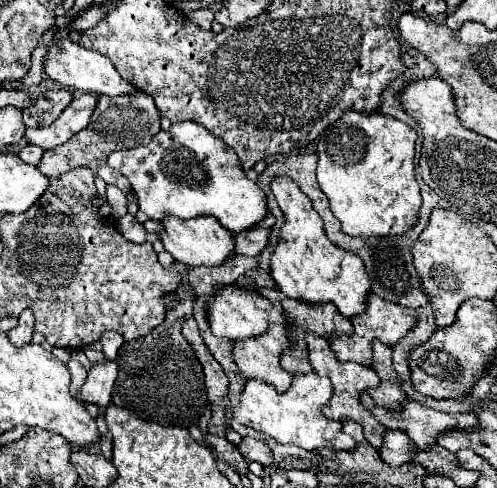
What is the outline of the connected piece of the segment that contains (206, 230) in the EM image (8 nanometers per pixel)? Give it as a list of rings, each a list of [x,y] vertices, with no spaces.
[[[193,217],[193,219],[163,219],[163,231],[159,235],[165,249],[173,255],[173,259],[187,267],[221,267],[231,257],[235,257],[235,237],[221,227],[215,217]]]

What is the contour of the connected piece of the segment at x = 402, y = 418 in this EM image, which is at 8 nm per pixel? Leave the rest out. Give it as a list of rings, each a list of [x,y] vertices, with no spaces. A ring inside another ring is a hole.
[[[363,393],[363,395],[361,395],[361,403],[363,403],[363,407],[365,407],[367,411],[371,411],[373,417],[375,417],[381,425],[385,425],[387,429],[397,429],[397,431],[407,433],[407,435],[411,437],[411,441],[413,441],[419,449],[427,449],[427,447],[435,445],[437,439],[439,439],[439,435],[445,433],[445,431],[457,431],[457,429],[469,431],[469,429],[475,429],[475,425],[479,425],[477,417],[475,417],[473,413],[469,413],[469,415],[465,415],[465,413],[441,413],[441,411],[429,409],[429,407],[425,407],[425,405],[417,403],[417,401],[411,401],[411,399],[403,401],[403,409],[401,409],[401,411],[389,411],[389,409],[377,405],[369,393]]]

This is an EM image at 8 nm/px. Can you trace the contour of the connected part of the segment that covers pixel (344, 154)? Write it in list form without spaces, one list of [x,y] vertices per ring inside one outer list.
[[[345,113],[339,121],[327,127],[317,145],[319,147],[317,179],[321,191],[329,199],[333,215],[341,221],[343,233],[351,237],[385,237],[385,235],[403,235],[411,227],[415,227],[421,209],[421,193],[413,175],[415,139],[417,139],[415,129],[383,113],[375,115]]]

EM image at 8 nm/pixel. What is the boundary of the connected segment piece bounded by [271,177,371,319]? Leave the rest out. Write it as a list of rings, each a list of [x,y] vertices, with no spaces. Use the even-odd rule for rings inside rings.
[[[275,177],[271,191],[285,213],[285,225],[281,227],[281,241],[271,257],[271,277],[277,287],[293,299],[305,303],[325,303],[331,301],[339,313],[347,319],[357,317],[367,307],[367,297],[371,293],[371,279],[365,271],[363,261],[341,247],[335,247],[325,231],[323,219],[313,209],[309,197],[287,177]]]

